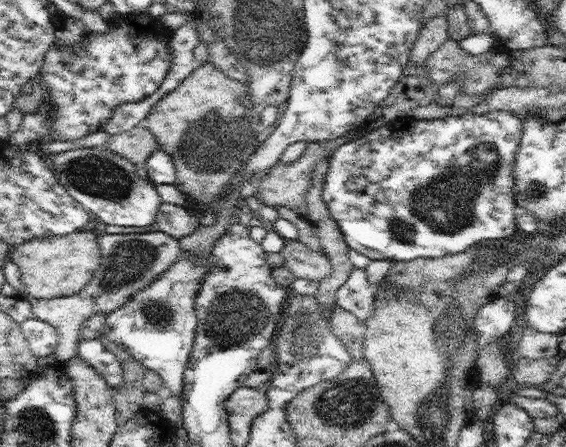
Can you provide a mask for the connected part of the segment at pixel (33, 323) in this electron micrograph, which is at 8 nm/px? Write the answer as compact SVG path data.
M33 317L21 322L20 328L33 356L37 358L47 357L57 349L59 336L50 323Z

